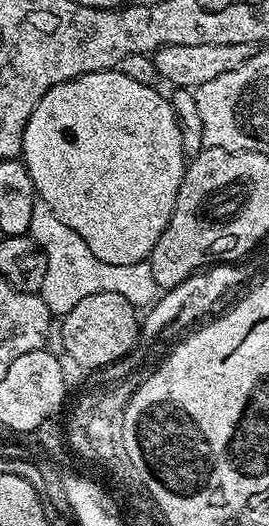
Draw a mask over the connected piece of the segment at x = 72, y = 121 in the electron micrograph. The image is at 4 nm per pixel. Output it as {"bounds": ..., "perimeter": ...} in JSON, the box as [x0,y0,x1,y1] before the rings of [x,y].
{"bounds":[21,70,188,264],"perimeter":[[[123,70],[110,72],[94,72],[73,78],[64,84],[58,84],[47,92],[47,97],[35,108],[34,114],[28,121],[28,129],[24,133],[21,149],[22,159],[31,171],[36,193],[40,197],[48,196],[51,204],[60,212],[62,223],[70,225],[75,232],[86,240],[95,255],[100,256],[110,264],[142,264],[148,259],[147,255],[155,248],[155,243],[163,236],[163,231],[171,224],[171,215],[175,212],[175,203],[179,200],[179,191],[183,188],[183,179],[188,179],[187,148],[183,145],[183,128],[181,116],[175,113],[175,108],[158,92],[151,88],[150,83],[137,80]]]}

